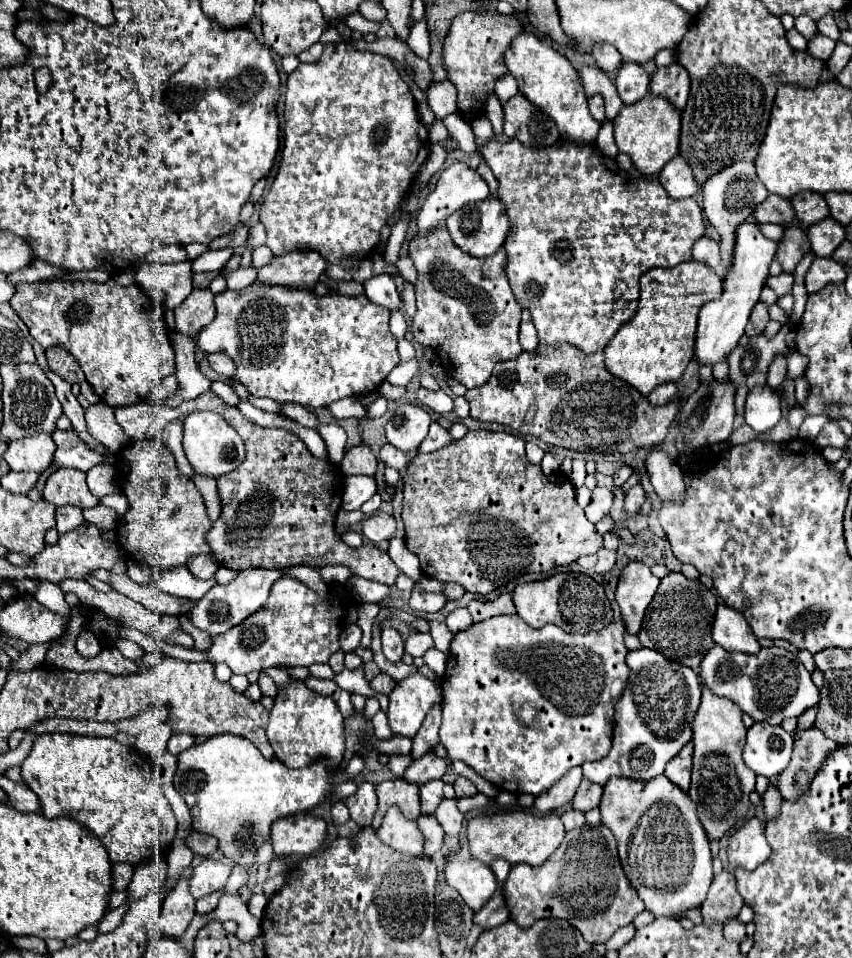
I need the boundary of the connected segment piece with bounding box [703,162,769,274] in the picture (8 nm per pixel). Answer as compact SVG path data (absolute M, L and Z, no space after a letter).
M735 162L733 166L721 170L721 174L715 174L713 178L709 178L709 182L705 182L705 190L703 190L703 210L707 220L711 222L711 226L719 232L721 240L721 266L723 272L727 274L731 264L733 264L733 250L735 250L735 238L737 238L737 228L739 224L745 222L745 218L749 214L753 214L753 208L757 204L761 204L767 198L767 190L763 186L763 182L757 178L755 174L755 164L753 162Z

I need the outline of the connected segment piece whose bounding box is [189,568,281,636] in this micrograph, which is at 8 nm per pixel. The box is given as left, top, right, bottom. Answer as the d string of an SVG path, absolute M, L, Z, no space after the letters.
M247 568L247 570L241 570L239 576L229 582L229 584L217 584L213 586L201 600L197 600L197 604L193 606L191 610L191 620L193 624L211 634L211 636L217 636L217 634L223 634L227 632L229 628L241 624L245 618L249 618L251 614L255 614L257 610L261 610L267 602L267 596L269 596L269 588L273 586L273 582L281 578L281 572L279 570L267 570L267 568Z

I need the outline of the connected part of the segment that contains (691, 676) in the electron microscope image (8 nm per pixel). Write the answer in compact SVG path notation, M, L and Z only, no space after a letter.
M639 648L629 652L631 674L623 690L621 702L617 704L617 730L613 734L611 752L597 760L585 762L583 778L605 786L609 778L623 776L631 780L653 780L665 772L667 762L681 752L681 748L693 736L693 720L701 704L701 682L697 674L673 660L667 660L663 654Z

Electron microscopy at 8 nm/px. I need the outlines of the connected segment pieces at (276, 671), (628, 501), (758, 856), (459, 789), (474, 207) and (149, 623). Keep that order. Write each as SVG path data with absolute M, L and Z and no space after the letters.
M269 668L265 670L265 674L269 674L279 688L267 726L267 736L275 750L275 756L289 768L303 768L319 756L329 758L329 762L341 762L345 752L345 720L335 700L309 690L303 680L289 676L285 668Z
M637 484L625 494L625 506L623 506L625 514L627 516L637 516L643 502L645 502L645 490L643 490L641 484Z
M759 818L749 820L729 838L727 858L731 870L755 870L769 858L769 854L771 848L765 840L765 824Z
M461 776L455 780L453 788L457 792L457 798L467 798L467 796L475 796L477 794L477 788L467 778L461 778Z
M485 198L481 202L463 206L455 214L451 214L449 222L447 222L447 230L453 238L453 242L465 254L475 256L475 258L487 258L487 256L493 256L503 246L503 242L507 238L507 230L509 230L509 218L497 198Z
M65 578L65 580L59 582L59 588L61 588L65 594L67 594L67 592L75 592L75 594L79 596L79 600L81 600L87 608L97 610L97 612L101 612L101 614L105 614L105 616L109 616L109 618L121 622L123 626L135 628L135 630L139 630L139 632L143 632L143 634L147 634L147 636L151 636L151 638L163 640L163 642L167 642L167 644L179 644L179 646L185 646L185 648L193 648L193 638L181 630L177 616L153 612L153 610L145 608L143 604L139 604L139 602L135 602L135 600L123 596L123 594L117 592L117 590L111 590L111 592L107 592L107 594L105 594L105 592L97 592L97 590L93 590L93 586L91 586L87 580Z

